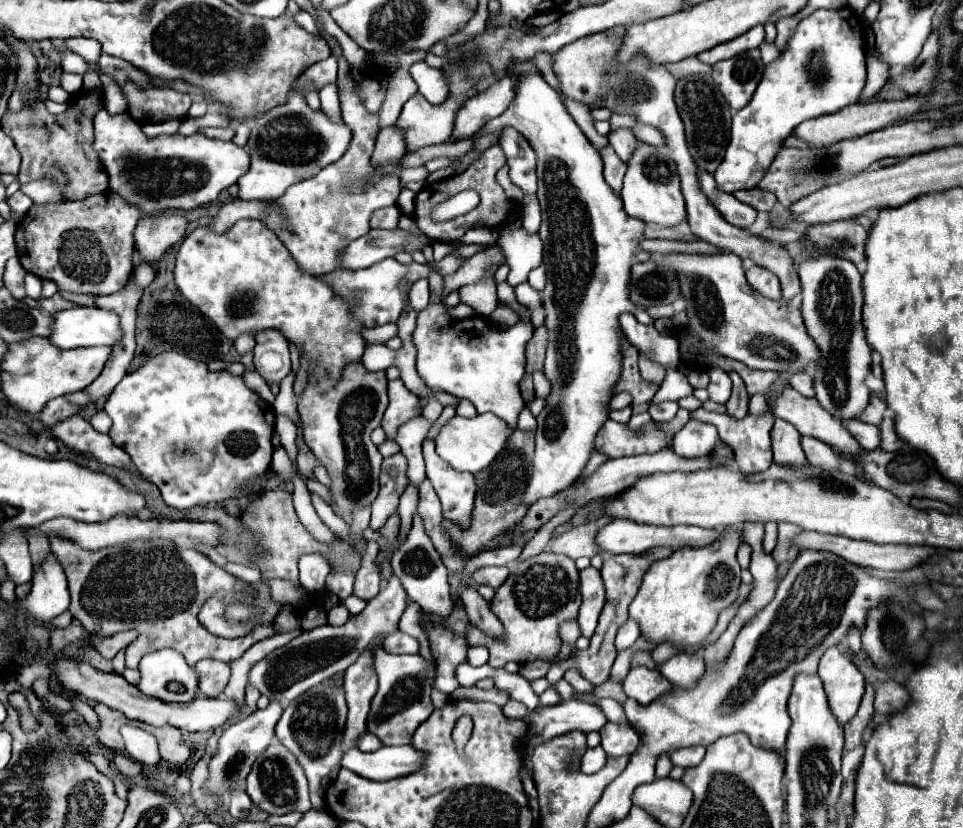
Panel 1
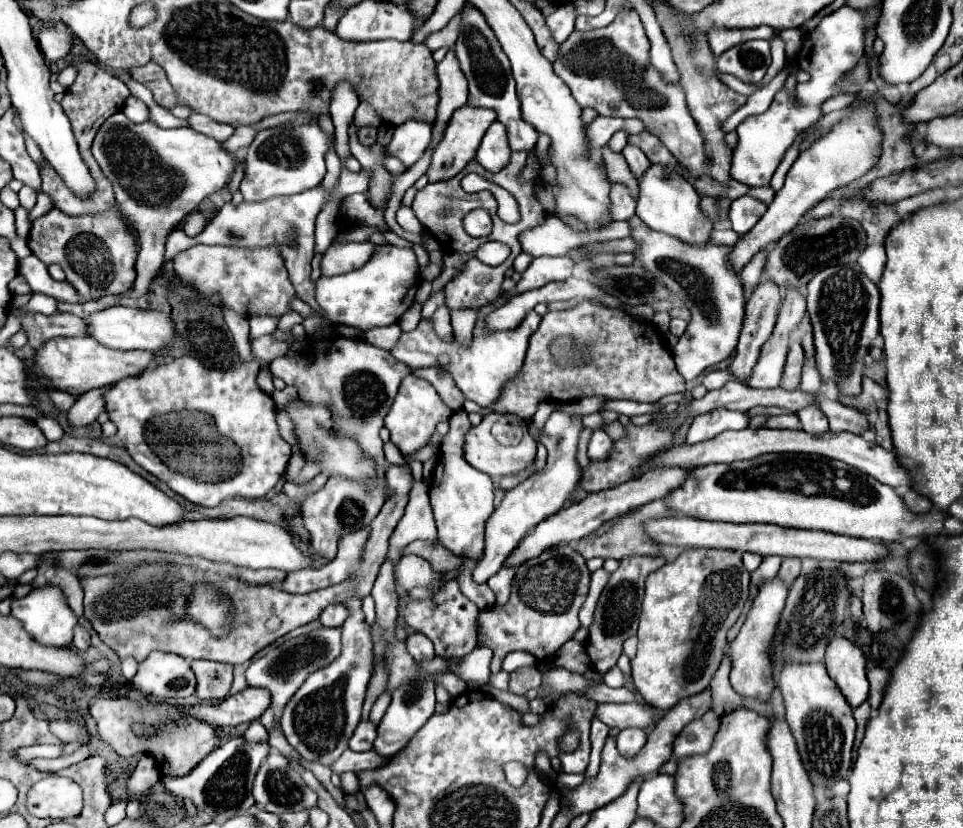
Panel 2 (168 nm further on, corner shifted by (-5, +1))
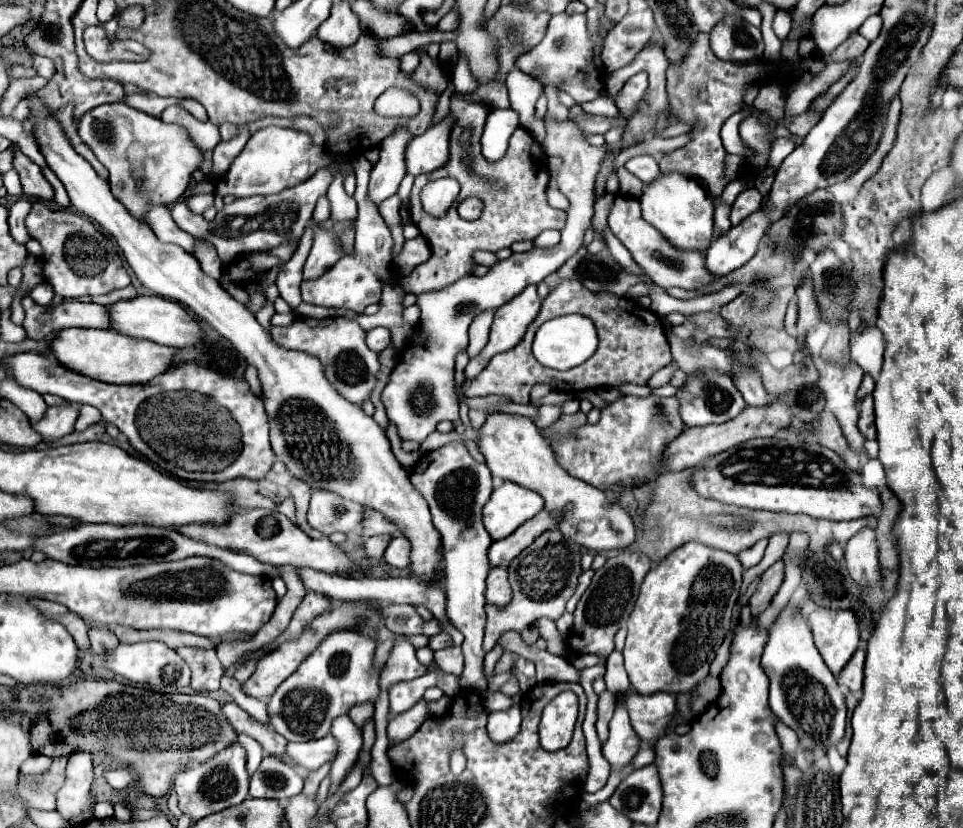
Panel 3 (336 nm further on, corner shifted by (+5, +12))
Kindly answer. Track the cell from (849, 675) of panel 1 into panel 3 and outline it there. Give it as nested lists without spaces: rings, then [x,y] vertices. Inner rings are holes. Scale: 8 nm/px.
[[[818,607],[810,613],[810,627],[824,663],[834,675],[840,675],[860,641],[854,613]]]

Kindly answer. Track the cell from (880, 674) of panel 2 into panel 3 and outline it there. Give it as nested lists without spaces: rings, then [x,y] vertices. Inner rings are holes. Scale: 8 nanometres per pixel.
[[[858,649],[854,657],[848,661],[848,665],[842,669],[838,675],[838,683],[846,685],[850,691],[862,691],[862,679],[864,679],[864,659],[866,659],[866,649]]]

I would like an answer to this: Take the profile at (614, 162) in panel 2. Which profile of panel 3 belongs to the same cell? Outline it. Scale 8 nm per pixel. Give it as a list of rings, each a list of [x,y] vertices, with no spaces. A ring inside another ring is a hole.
[[[618,167],[616,175],[620,179],[620,193],[630,195],[630,197],[638,197],[638,191],[642,189],[644,183],[640,179],[636,179],[632,173],[628,173],[624,167]]]

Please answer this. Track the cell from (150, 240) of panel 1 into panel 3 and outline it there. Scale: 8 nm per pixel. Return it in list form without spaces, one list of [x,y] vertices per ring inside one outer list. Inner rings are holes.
[[[200,193],[186,198],[185,202],[192,212],[202,215],[208,207],[214,204],[214,194]]]

